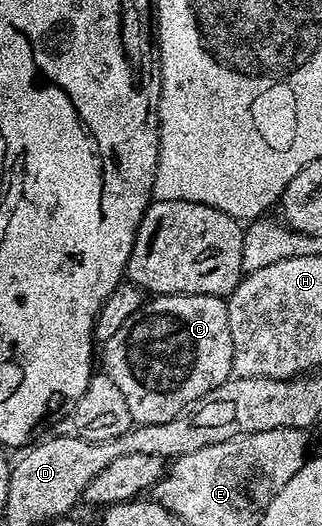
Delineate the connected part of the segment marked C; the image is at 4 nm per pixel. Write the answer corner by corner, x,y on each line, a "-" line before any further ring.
157,295
148,298
141,305
141,309
137,309
137,313
133,313
133,317
129,317
129,321
125,321
125,325
121,325
121,329
117,329
117,333
113,333
113,337
109,337
109,341
102,344
101,350
103,350
102,370
121,389
126,398
126,404
129,405
129,413
136,424
173,421
173,417
177,417
177,413
181,413
186,407
193,405
193,401
205,397
205,393
217,389
217,385
232,378
233,337
229,334
229,313
227,312
226,298
218,295

